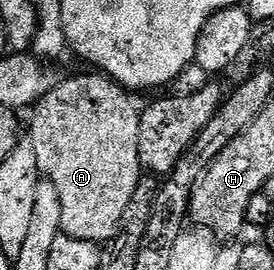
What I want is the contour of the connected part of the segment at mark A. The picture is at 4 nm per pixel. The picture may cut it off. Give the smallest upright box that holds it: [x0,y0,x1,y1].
[30,73,142,245]

